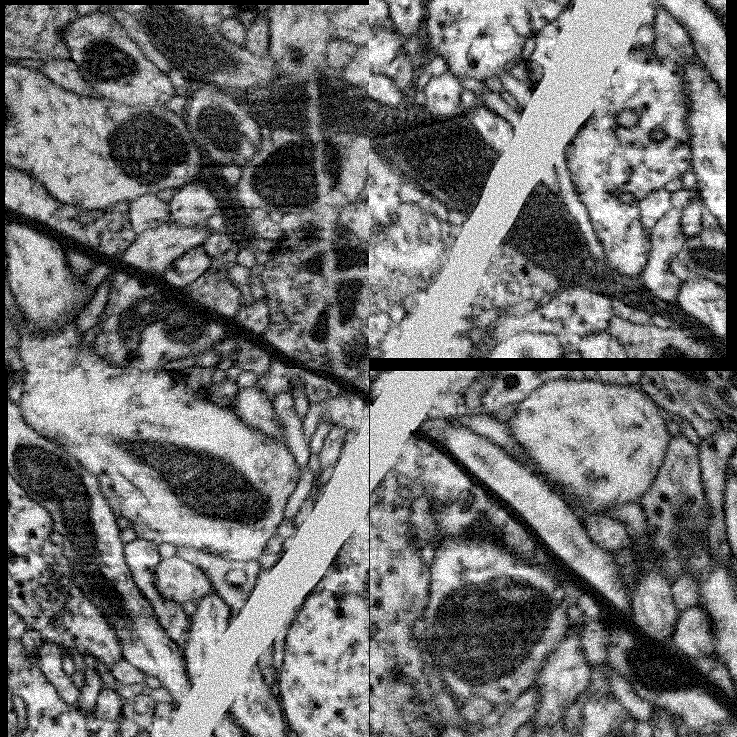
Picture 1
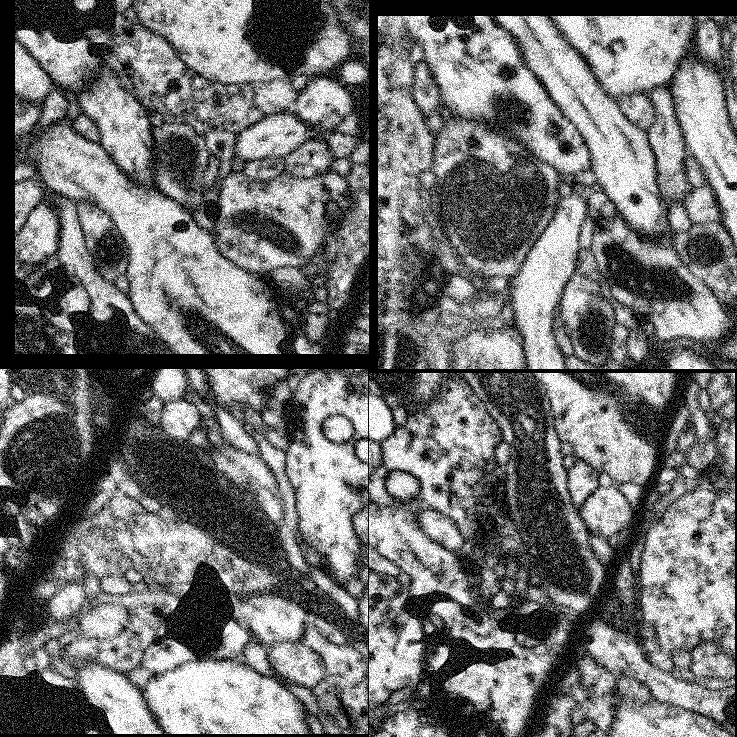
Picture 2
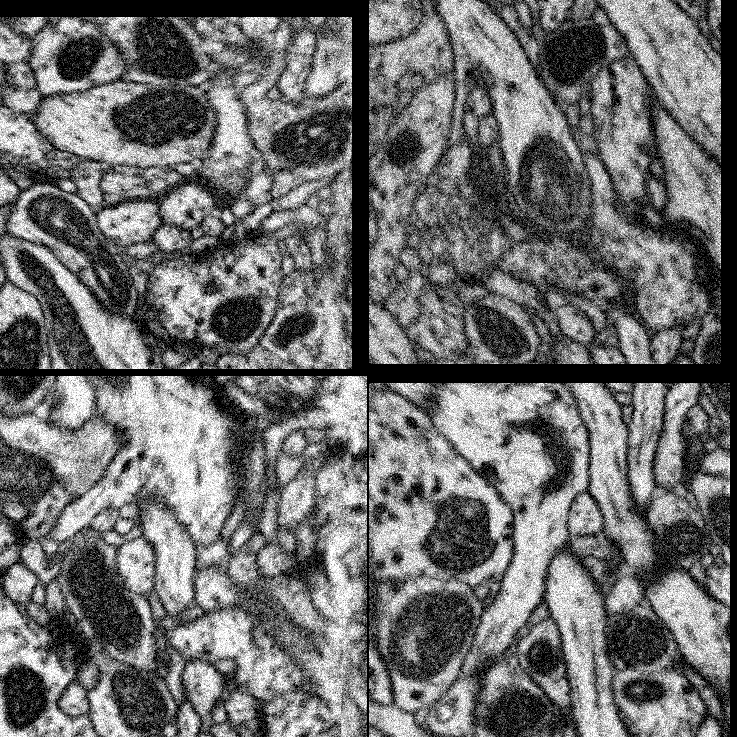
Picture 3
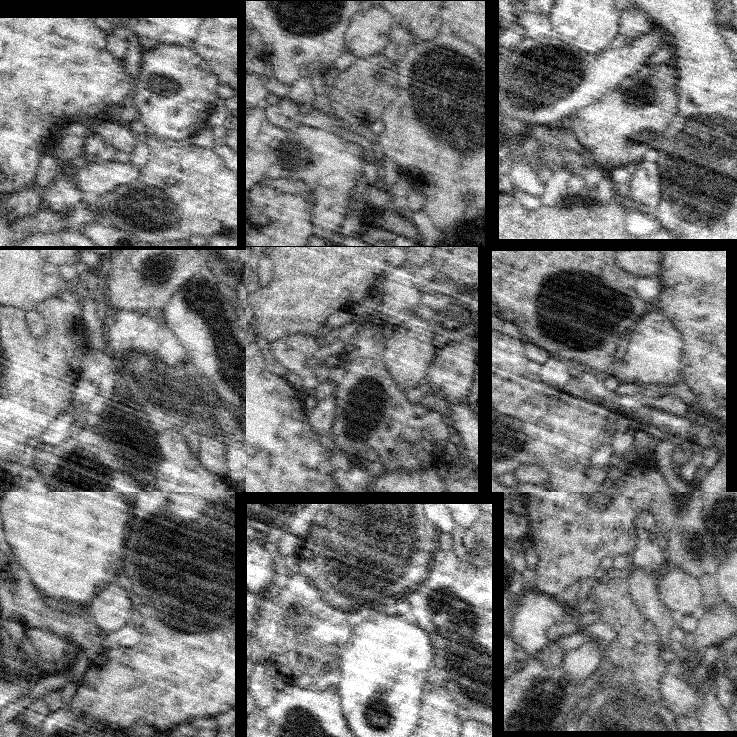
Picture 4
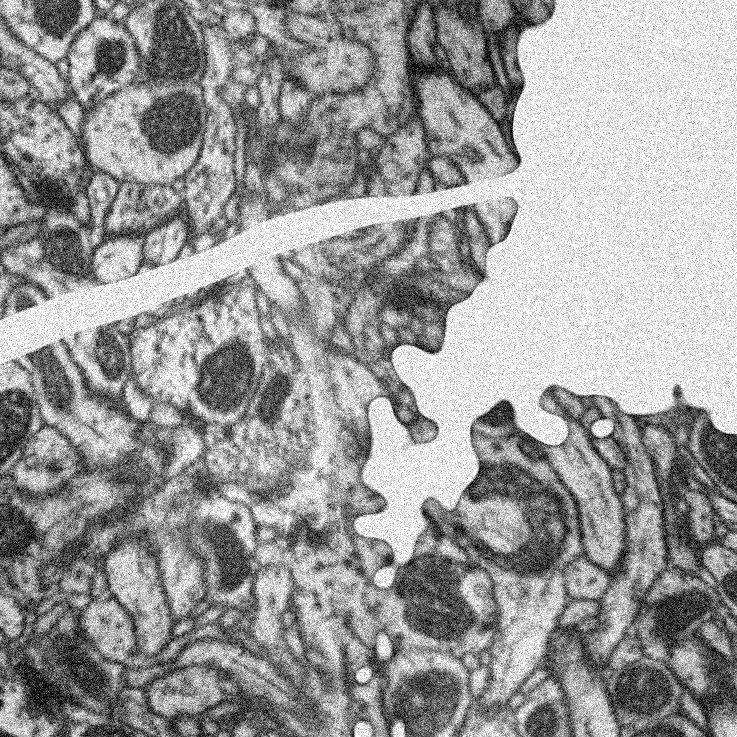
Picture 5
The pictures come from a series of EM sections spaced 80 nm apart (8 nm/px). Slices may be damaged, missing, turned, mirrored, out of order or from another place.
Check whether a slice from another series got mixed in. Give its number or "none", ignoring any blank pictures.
4

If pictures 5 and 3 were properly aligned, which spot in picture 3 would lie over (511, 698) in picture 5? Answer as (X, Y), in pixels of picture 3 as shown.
(510, 629)

